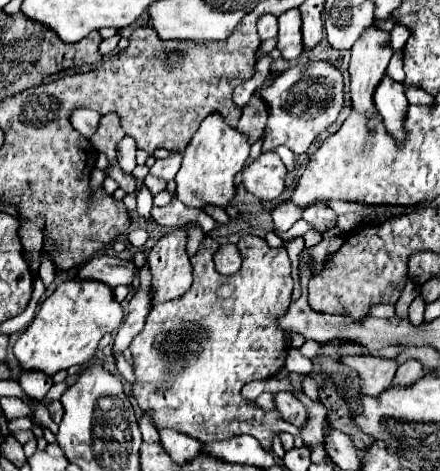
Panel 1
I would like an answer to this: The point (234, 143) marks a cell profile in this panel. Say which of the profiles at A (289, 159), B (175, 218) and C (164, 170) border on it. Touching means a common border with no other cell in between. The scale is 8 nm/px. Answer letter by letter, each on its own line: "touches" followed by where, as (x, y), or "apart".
A: apart
B: touches (187, 206)
C: touches (180, 166)

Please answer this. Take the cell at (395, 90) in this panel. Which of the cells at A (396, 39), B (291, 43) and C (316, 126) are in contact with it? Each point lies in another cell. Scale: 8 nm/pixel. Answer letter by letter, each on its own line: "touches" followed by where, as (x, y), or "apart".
A: apart
B: apart
C: apart

